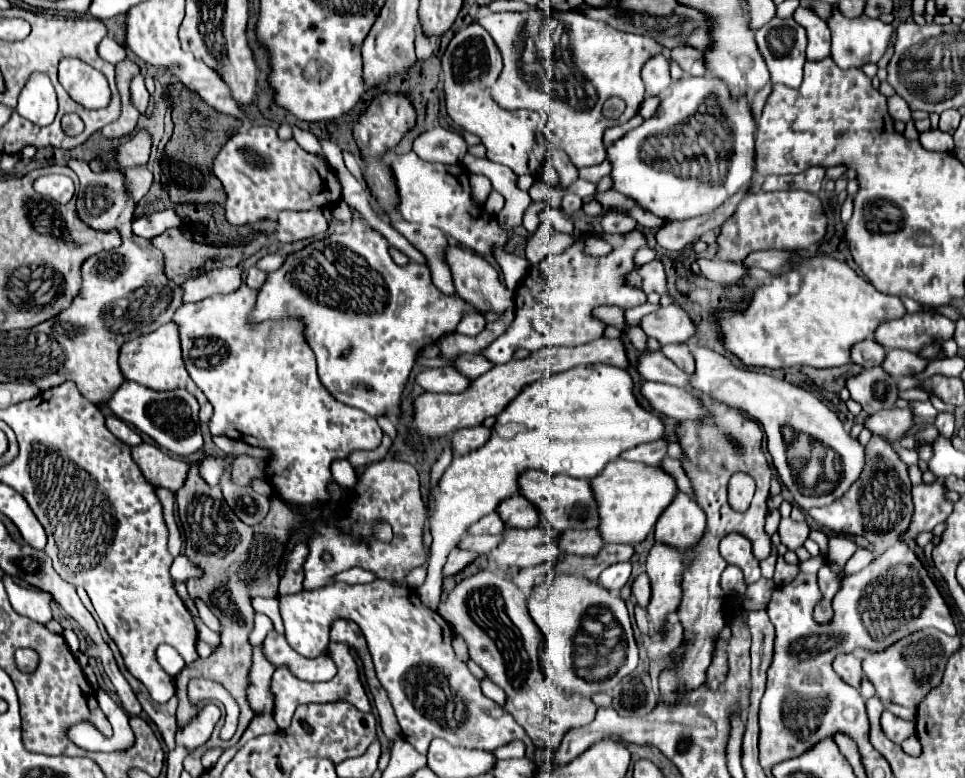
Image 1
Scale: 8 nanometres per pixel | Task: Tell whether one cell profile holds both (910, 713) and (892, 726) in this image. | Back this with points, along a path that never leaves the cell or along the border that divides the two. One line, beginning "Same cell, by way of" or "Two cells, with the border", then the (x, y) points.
Two cells, with the border (885, 708), (889, 712), (892, 712), (892, 714), (898, 716), (898, 718), (902, 718), (902, 720), (908, 720), (908, 722), (916, 721)

